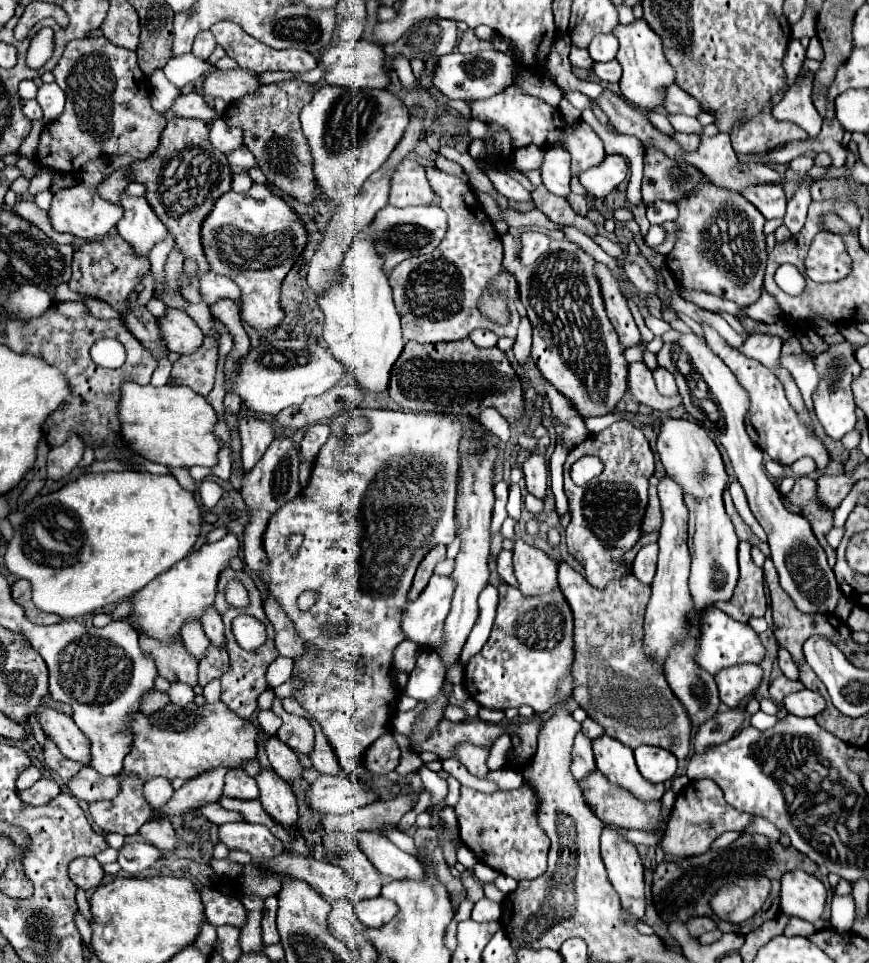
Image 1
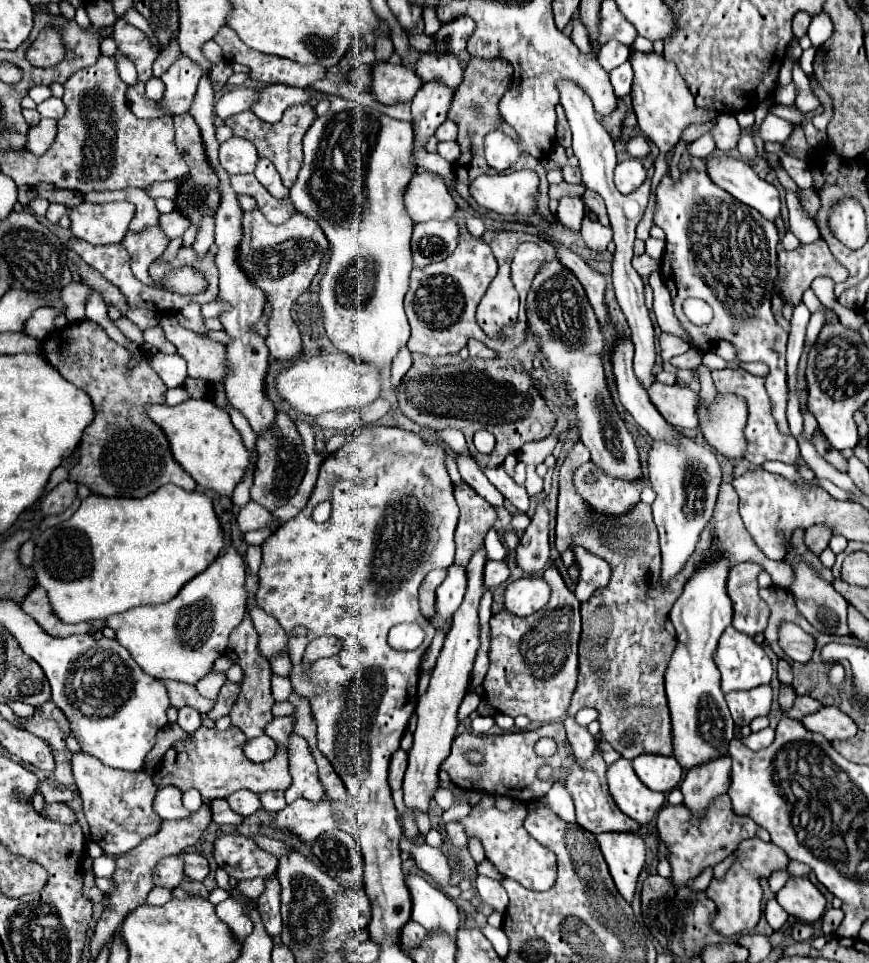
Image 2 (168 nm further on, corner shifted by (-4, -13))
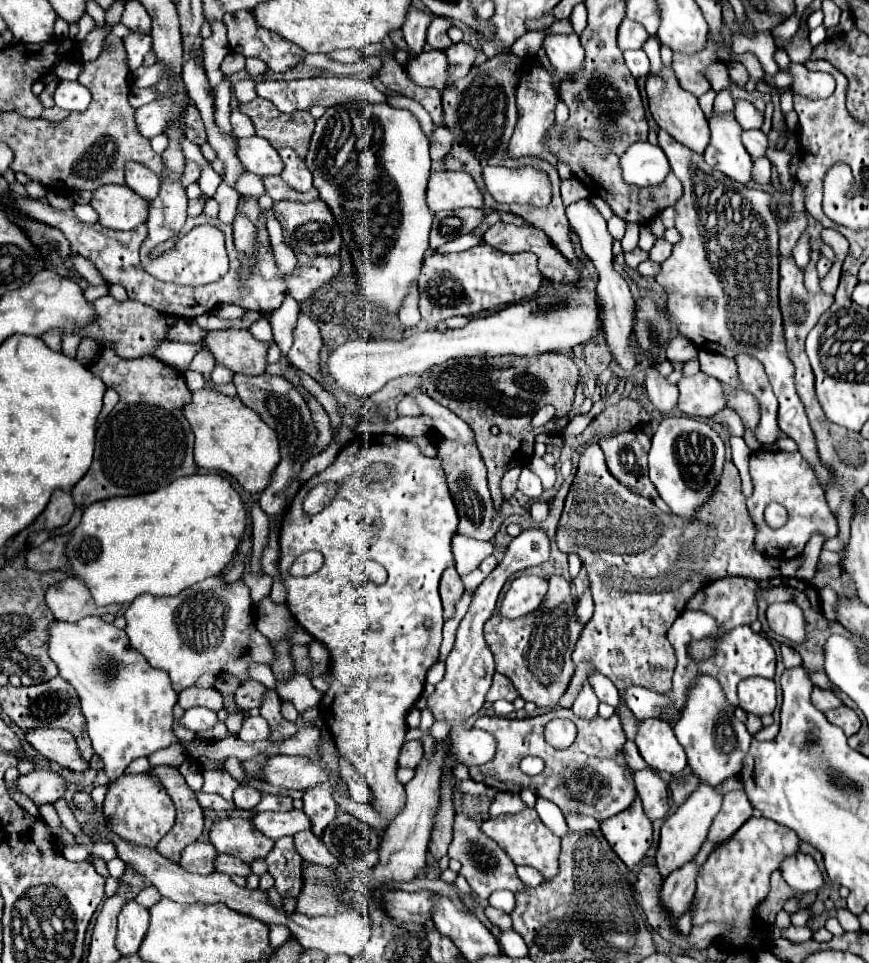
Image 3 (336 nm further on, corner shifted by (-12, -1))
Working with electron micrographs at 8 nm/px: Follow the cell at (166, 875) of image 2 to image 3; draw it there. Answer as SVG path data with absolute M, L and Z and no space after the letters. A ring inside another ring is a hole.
M194 841L182 851L180 865L190 873L208 875L214 871L214 855L216 855L216 849L212 843Z

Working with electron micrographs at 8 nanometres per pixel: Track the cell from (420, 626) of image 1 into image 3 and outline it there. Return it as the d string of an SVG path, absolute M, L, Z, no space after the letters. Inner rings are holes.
M454 535L452 539L452 553L456 559L456 571L460 575L474 571L492 551L494 545L490 541L476 541L464 535Z

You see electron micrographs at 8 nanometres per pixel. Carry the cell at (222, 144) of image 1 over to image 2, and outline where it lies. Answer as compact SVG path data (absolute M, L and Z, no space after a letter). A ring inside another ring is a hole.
M232 137L220 145L220 163L232 175L254 173L254 167L258 163L258 151L250 141Z

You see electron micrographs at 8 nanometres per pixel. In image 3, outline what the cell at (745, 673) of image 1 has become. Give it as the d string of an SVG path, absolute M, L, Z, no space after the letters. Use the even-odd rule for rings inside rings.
M750 677L738 683L740 707L754 715L772 713L776 707L776 683L764 677Z

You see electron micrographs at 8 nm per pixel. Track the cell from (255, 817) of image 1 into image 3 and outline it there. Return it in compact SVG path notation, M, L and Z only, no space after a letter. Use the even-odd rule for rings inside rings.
M204 771L204 787L206 793L216 793L226 801L232 801L232 793L238 789L238 781L232 779L226 771Z

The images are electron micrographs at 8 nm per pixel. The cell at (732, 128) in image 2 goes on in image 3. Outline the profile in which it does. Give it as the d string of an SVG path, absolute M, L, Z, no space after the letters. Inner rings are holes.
M750 129L750 131L742 131L742 143L748 149L748 153L752 155L752 159L758 159L764 155L766 147L768 147L768 139L762 131L758 129Z

